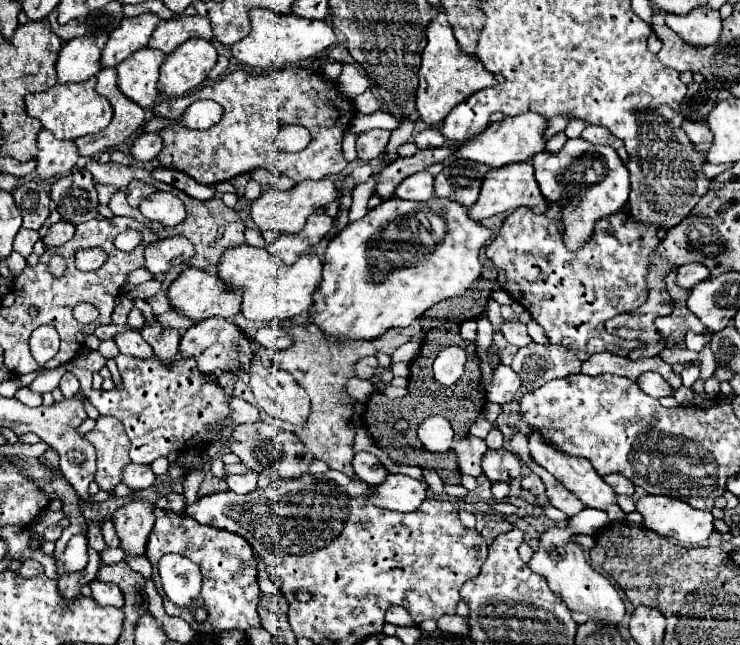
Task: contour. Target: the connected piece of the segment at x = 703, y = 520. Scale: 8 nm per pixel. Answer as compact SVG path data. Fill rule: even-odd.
M645 494L635 504L643 516L643 526L667 538L675 538L685 546L695 546L707 540L713 532L711 512L695 510L687 502L669 496Z

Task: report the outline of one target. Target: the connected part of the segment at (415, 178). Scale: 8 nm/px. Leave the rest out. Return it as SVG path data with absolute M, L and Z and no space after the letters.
M417 172L397 186L395 196L403 200L429 200L433 196L433 180L433 174Z

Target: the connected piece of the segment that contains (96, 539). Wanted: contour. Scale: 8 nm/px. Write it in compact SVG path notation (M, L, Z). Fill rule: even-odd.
M89 522L89 532L87 532L87 542L91 548L95 548L97 552L103 552L107 548L103 536L101 536L101 530L99 530L99 524L97 522Z

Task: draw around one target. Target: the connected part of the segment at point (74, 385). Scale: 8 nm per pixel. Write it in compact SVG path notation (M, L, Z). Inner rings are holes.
M65 372L65 376L61 378L59 388L61 388L61 392L63 392L65 398L73 398L79 392L79 380L71 372Z

